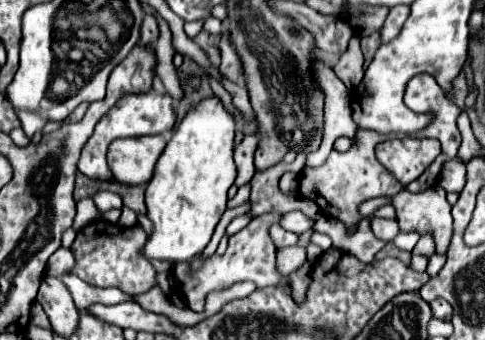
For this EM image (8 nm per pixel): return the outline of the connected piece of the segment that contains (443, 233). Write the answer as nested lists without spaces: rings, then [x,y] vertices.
[[[429,187],[421,193],[411,193],[407,189],[401,189],[397,195],[393,195],[393,203],[397,209],[397,221],[401,231],[417,231],[419,235],[433,235],[435,241],[435,253],[437,255],[447,255],[451,239],[453,239],[453,219],[451,219],[451,205],[445,199],[445,189],[443,187]]]

